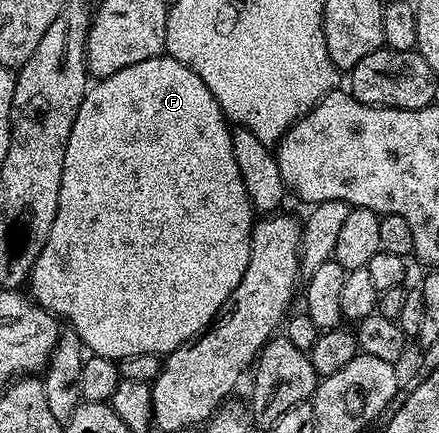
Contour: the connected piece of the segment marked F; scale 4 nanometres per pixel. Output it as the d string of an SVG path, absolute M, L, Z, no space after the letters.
M168 56L140 60L113 75L94 81L86 89L85 99L83 104L79 104L79 112L67 140L63 156L63 180L59 184L57 195L59 204L55 220L43 244L43 252L39 252L33 269L29 272L28 293L32 301L50 314L61 320L66 318L69 321L68 329L78 334L82 347L90 355L98 354L114 360L140 354L169 355L187 340L197 337L212 323L219 308L223 308L227 296L235 292L235 284L243 280L243 272L247 272L255 211L249 203L241 169L235 160L231 126L215 96L211 96L211 88L207 88L207 84L203 84L203 80L199 80L199 76L195 76L195 72L191 72L191 68L187 68L179 60Z

